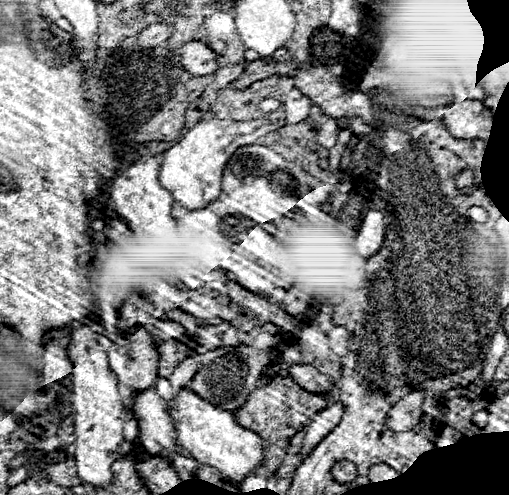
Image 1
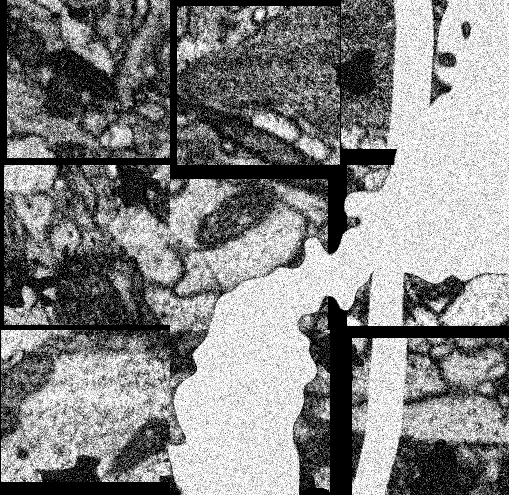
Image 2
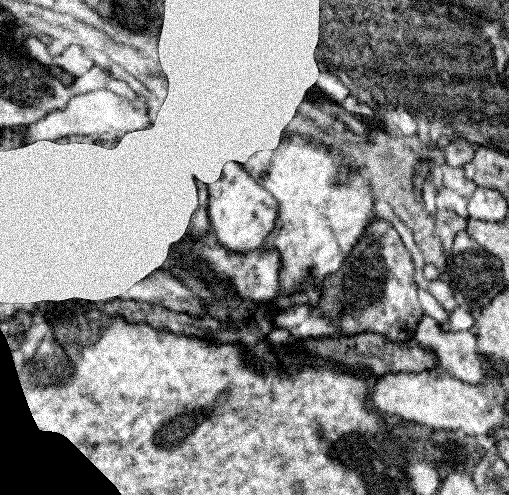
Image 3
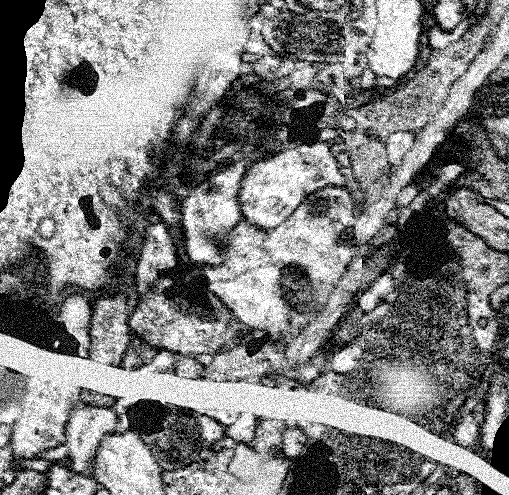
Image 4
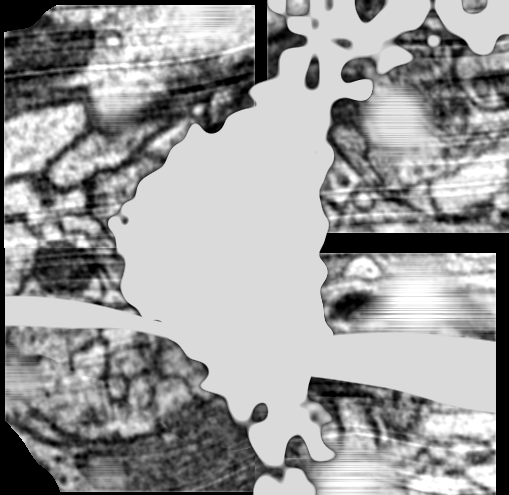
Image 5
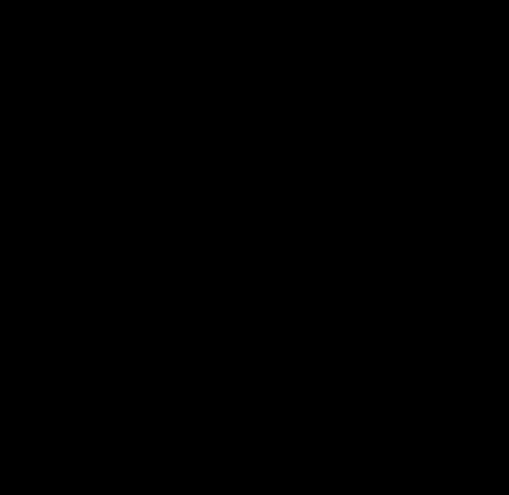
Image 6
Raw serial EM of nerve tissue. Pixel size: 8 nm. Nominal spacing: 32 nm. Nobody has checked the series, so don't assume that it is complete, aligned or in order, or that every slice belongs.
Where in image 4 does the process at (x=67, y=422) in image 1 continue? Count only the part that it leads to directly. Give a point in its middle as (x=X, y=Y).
(x=1, y=436)

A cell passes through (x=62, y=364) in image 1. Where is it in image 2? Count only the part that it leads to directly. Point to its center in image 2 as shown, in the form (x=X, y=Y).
(x=473, y=419)

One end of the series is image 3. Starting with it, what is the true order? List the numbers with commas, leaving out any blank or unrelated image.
3, 5, 4, 2, 1

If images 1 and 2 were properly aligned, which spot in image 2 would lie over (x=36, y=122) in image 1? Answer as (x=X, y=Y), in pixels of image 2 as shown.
(x=103, y=393)

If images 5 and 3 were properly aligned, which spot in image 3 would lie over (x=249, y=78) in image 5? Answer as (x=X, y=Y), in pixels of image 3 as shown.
(x=225, y=325)

